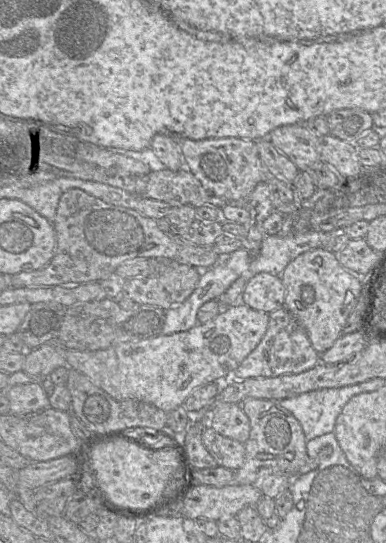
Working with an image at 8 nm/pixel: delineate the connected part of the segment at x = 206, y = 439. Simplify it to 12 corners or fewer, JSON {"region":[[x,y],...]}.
{"region":[[211,427],[202,441],[218,466],[236,471],[245,460],[243,443]]}

